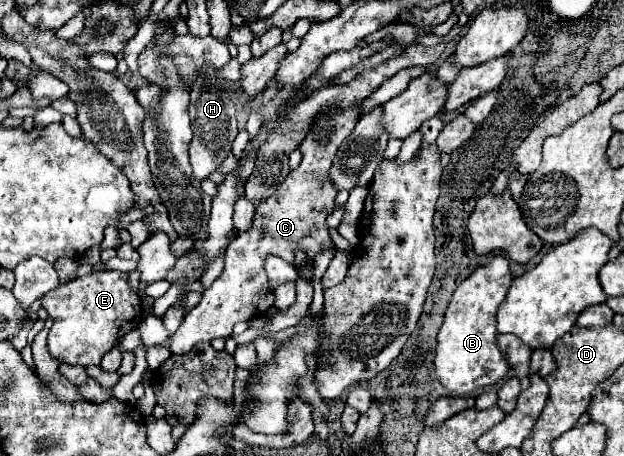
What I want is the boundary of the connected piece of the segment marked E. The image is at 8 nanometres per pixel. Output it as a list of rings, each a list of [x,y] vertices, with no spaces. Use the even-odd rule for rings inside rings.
[[[98,271],[78,277],[42,297],[42,307],[52,319],[48,333],[50,355],[70,365],[100,365],[102,357],[128,331],[136,329],[144,317],[144,309],[136,291],[128,285],[128,275],[120,271]]]

